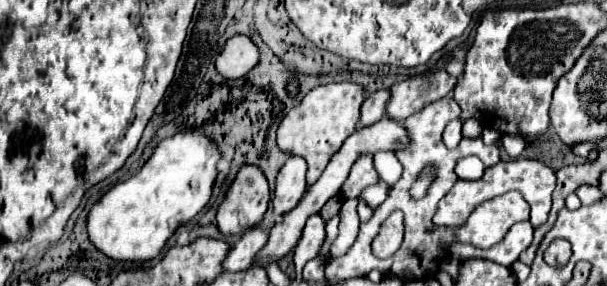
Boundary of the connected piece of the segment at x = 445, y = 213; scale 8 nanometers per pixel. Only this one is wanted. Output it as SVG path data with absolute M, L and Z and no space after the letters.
M515 158L511 162L499 162L491 168L487 168L485 174L477 182L467 184L465 180L457 180L455 188L451 188L451 192L447 192L447 196L443 196L443 200L439 202L439 210L435 214L435 224L437 226L463 226L467 222L469 214L475 210L475 206L479 206L481 202L491 200L503 192L509 192L509 190L519 190L523 194L523 198L529 202L531 224L533 224L533 228L537 228L539 224L543 224L547 220L547 214L551 210L551 192L555 190L555 172L549 166L545 166L543 162Z

